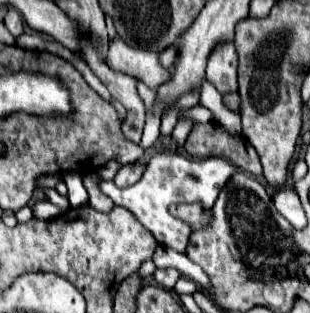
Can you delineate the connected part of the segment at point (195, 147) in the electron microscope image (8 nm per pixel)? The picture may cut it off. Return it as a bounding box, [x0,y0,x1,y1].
[185,122,263,176]

